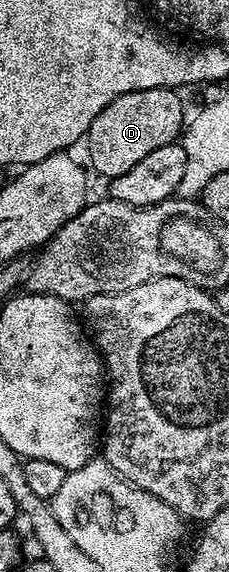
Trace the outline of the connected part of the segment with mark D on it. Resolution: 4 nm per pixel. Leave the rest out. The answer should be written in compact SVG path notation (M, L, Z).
M168 86L127 92L123 96L119 96L119 100L111 100L111 104L107 104L107 108L103 108L103 112L99 112L99 116L95 116L87 135L90 162L88 165L91 170L91 165L93 165L94 172L102 174L102 179L105 180L123 176L123 172L128 172L134 164L139 164L139 160L143 160L143 156L155 152L155 148L163 148L163 144L178 141L182 137L183 127L187 122L185 108L187 108L186 103L181 100L176 89Z

